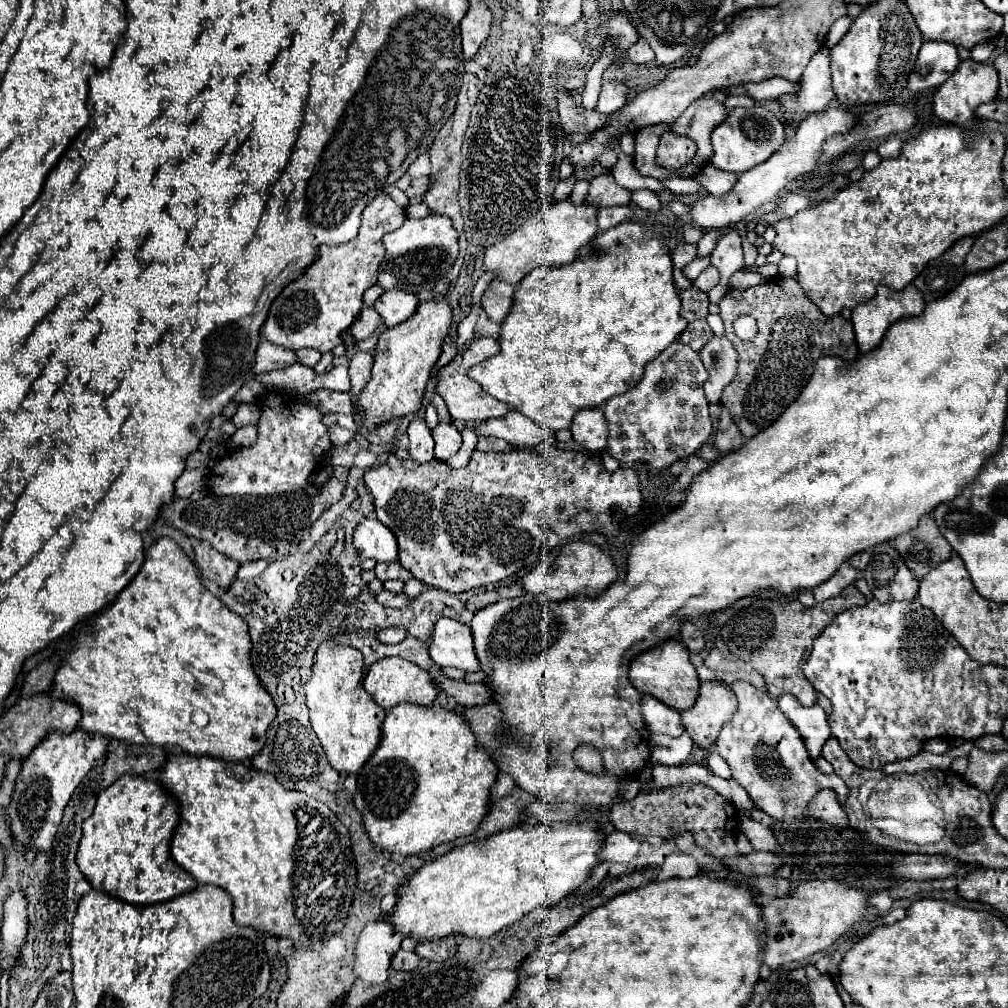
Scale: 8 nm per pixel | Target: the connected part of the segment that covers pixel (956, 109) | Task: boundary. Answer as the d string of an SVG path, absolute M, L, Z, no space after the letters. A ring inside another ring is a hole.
M962 59L956 73L946 79L934 93L934 113L944 121L954 121L968 127L976 117L974 109L980 103L988 103L996 97L998 91L998 73L990 63L978 63L974 59Z

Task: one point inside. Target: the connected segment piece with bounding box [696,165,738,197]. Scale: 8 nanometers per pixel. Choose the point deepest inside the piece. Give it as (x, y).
(717, 183)

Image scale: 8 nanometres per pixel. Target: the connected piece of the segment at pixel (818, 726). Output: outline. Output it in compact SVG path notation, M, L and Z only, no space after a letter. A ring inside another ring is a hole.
M792 693L780 695L778 705L786 719L800 731L810 757L816 759L822 751L822 745L830 739L830 727L824 709L820 705L804 707Z

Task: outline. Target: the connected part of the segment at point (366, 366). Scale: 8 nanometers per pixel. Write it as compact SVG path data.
M358 351L350 359L348 375L350 375L352 399L358 399L358 395L366 387L366 383L370 379L370 365L372 365L372 357L370 357L370 353L364 353L364 351Z

